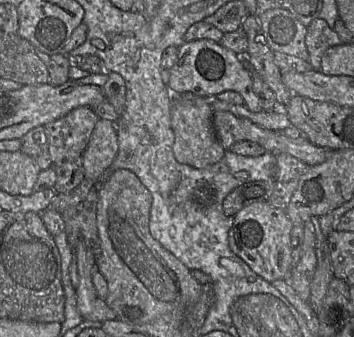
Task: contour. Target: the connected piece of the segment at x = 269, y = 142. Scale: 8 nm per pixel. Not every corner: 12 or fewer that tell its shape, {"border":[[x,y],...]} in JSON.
{"border":[[214,111],[226,151],[251,141],[278,154],[275,131],[228,111]]}

